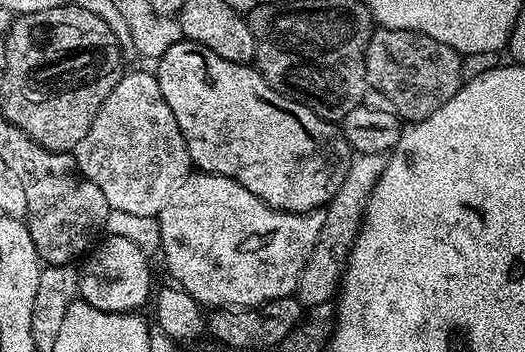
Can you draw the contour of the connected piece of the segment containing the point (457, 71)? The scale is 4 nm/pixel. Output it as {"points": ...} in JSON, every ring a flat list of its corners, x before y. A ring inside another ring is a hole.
{"points":[[376,27,365,58,367,83,388,100,386,103,396,116,407,122,424,120,433,110,445,106,463,85,463,59,460,53,445,46,445,42,437,42,437,38,413,30]]}

